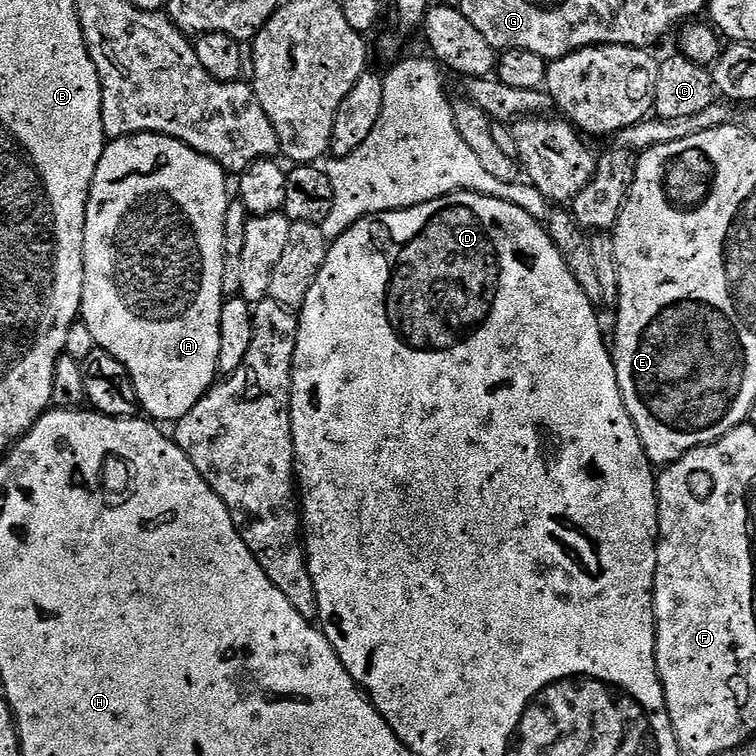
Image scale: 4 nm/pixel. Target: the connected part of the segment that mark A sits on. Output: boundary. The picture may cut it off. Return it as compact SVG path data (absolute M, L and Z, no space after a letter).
M143 132L137 136L124 136L120 140L108 140L104 145L104 153L98 162L98 170L94 170L94 182L90 186L88 205L86 206L86 230L84 231L84 285L82 286L82 302L80 316L82 324L88 327L92 340L101 352L108 352L130 374L134 382L134 390L138 390L141 409L153 421L169 420L175 422L182 419L194 405L201 400L212 387L218 376L218 342L220 341L220 319L222 306L226 299L222 290L222 274L224 273L224 223L226 210L230 203L228 196L229 177L224 167L214 162L209 156L203 156L190 146L178 142L169 136L155 136Z

